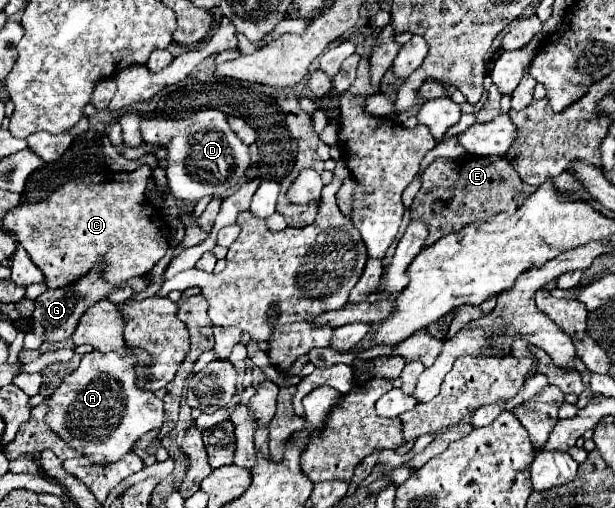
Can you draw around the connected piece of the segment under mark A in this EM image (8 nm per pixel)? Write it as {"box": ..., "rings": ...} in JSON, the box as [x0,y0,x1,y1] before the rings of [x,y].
{"box":[47,348,163,466],"rings":[[[127,348],[125,354],[103,354],[93,350],[85,354],[79,368],[67,374],[59,388],[47,398],[47,426],[55,430],[67,446],[79,450],[85,458],[99,466],[119,460],[131,450],[131,444],[139,436],[153,428],[161,428],[163,424],[163,400],[151,390],[137,386],[137,366],[149,370],[151,356],[145,354],[145,350],[133,352]]]}

